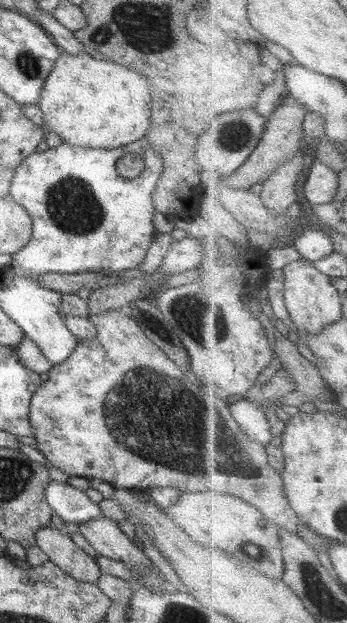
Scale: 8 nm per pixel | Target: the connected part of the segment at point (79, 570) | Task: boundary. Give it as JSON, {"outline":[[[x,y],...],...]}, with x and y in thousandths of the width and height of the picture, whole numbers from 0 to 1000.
{"outline":[[[153,844],[121,846],[104,852],[101,873],[196,923],[239,934],[282,934],[288,909],[262,891],[228,880],[184,851]]]}

